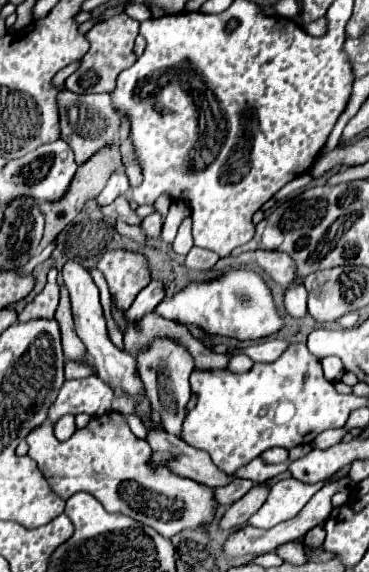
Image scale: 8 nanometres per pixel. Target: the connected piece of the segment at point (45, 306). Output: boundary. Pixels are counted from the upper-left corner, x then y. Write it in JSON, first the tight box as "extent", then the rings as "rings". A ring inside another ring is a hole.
{"extent":[18,268,58,320],"rings":[[[52,268],[48,272],[46,288],[18,314],[18,320],[32,320],[32,318],[54,318],[54,310],[58,306],[58,286],[56,286],[58,270]]]}

